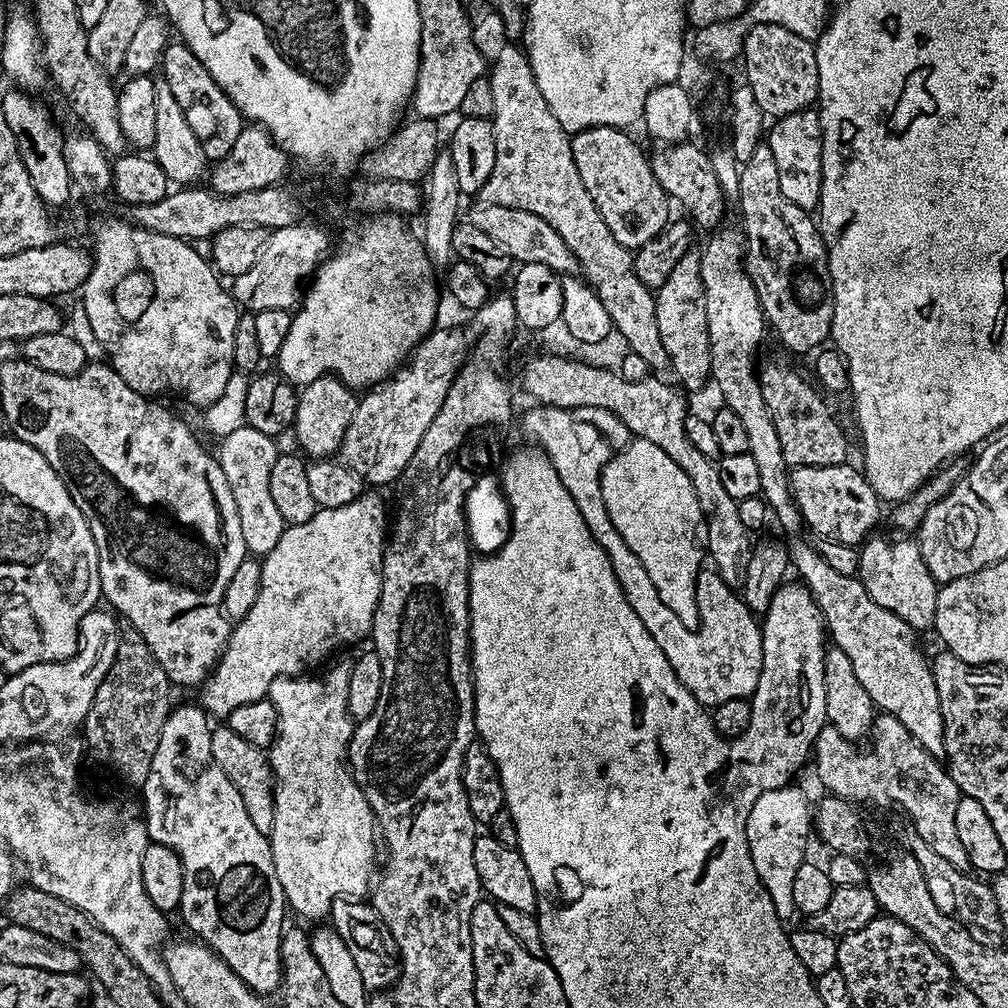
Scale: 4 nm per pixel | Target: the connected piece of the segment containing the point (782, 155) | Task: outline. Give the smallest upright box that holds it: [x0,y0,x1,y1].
[766,107,822,209]

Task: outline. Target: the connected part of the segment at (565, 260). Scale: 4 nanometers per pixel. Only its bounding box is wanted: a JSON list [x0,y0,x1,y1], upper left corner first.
[466,202,577,274]

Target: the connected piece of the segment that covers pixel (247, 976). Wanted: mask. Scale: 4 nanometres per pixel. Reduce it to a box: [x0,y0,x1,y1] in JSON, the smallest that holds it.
[142,704,286,994]

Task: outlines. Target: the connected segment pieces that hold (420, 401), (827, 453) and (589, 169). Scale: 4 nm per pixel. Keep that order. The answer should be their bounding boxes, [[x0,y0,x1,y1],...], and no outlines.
[[339,328,466,485],[758,364,849,468],[571,128,670,250]]

